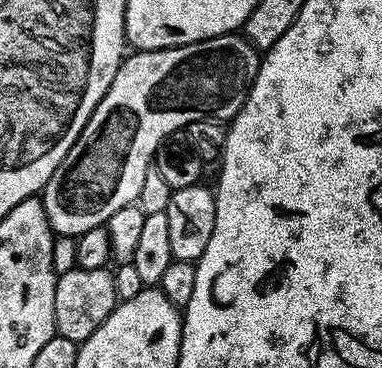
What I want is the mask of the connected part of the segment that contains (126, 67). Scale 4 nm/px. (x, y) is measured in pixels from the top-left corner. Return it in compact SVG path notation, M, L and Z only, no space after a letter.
M240 34L215 36L193 44L180 44L176 48L149 52L136 50L125 55L118 74L114 74L114 82L110 82L110 90L106 90L90 114L82 134L74 146L70 146L66 158L62 158L58 170L54 170L48 185L42 189L44 209L53 233L79 238L86 230L101 227L108 222L104 220L122 211L127 204L135 205L140 199L142 182L146 182L146 170L153 163L162 141L199 120L231 121L244 105L252 79L260 69L261 59L256 45Z

